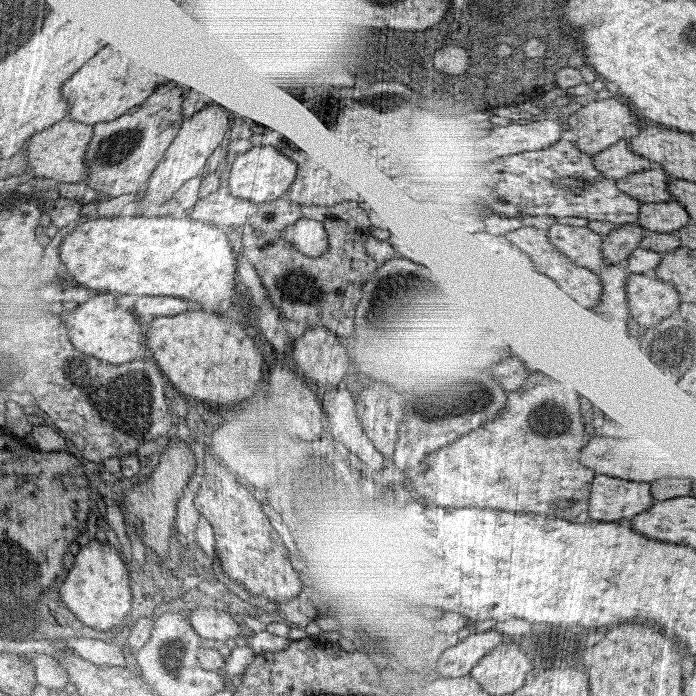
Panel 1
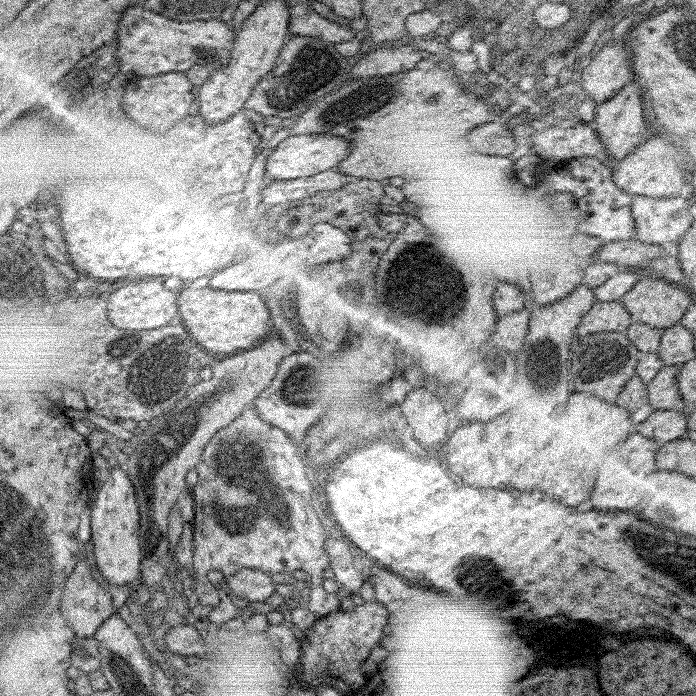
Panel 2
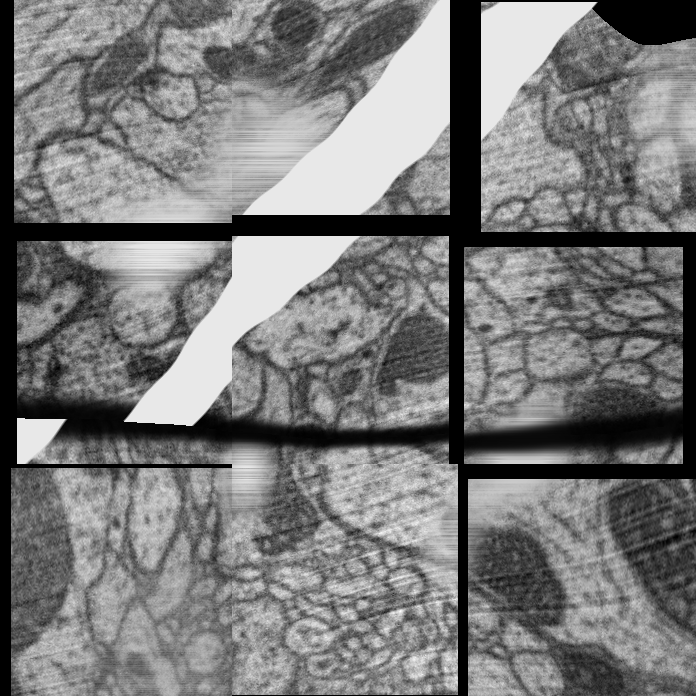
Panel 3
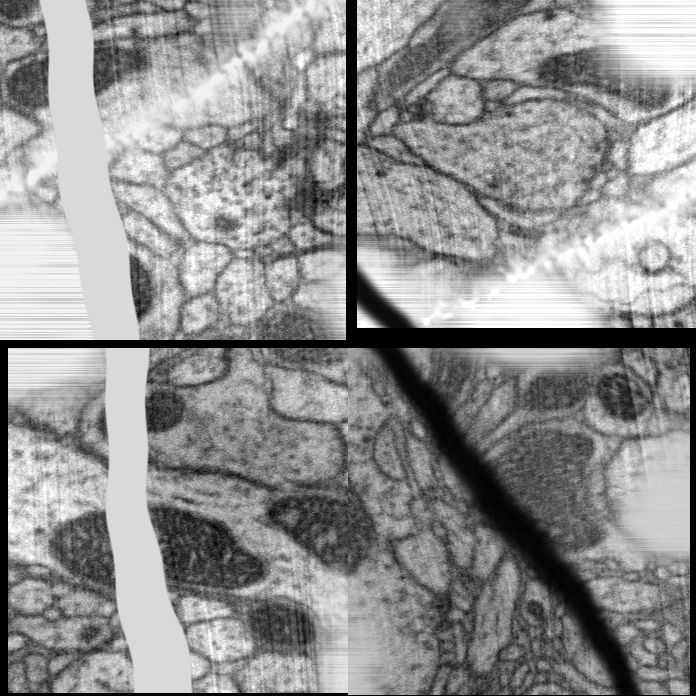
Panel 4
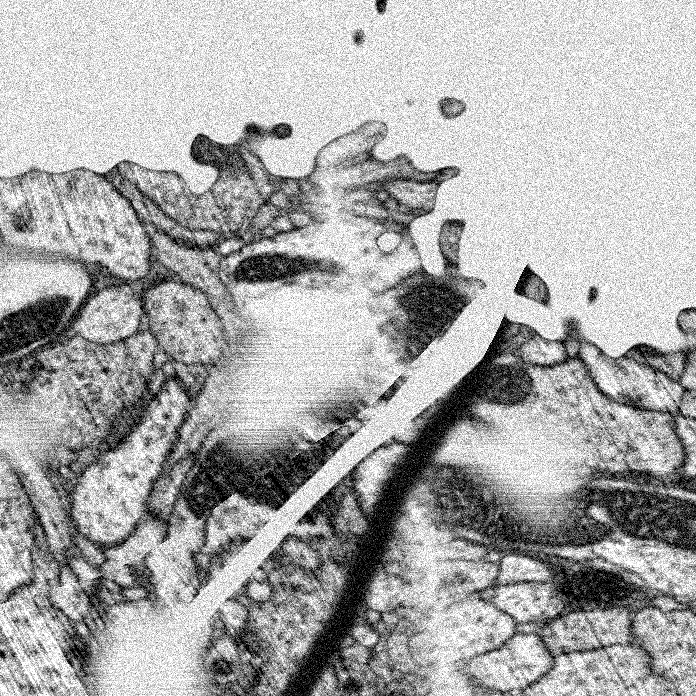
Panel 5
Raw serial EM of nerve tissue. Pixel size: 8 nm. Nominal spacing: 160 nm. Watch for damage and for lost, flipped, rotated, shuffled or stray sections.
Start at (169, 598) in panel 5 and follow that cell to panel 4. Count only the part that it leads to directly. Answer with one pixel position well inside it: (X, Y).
(494, 614)

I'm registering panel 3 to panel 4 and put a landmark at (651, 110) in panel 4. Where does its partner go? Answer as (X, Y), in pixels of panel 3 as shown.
(292, 98)

